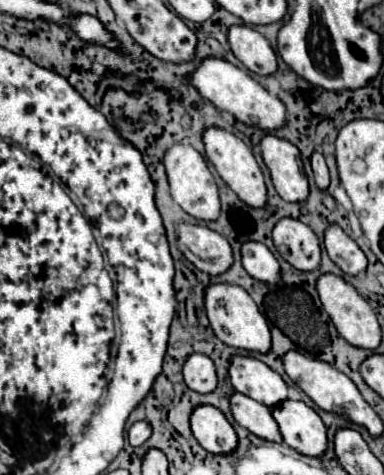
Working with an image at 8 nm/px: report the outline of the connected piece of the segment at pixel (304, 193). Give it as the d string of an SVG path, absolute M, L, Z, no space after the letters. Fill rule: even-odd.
M270 133L262 137L260 149L278 195L292 203L304 201L308 197L308 181L300 167L300 151L290 141Z

